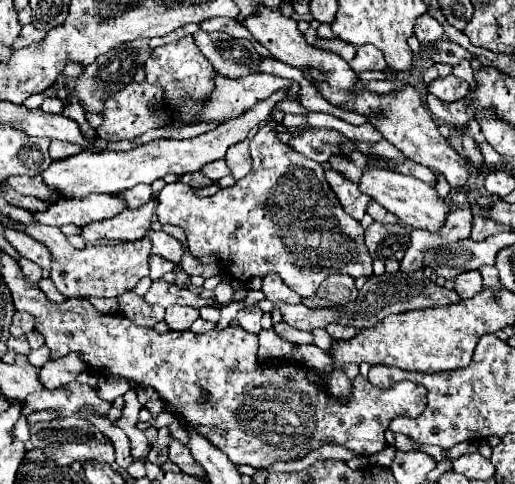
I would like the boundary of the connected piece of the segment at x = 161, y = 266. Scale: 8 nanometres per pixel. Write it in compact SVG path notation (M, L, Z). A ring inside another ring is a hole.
M150 255L150 279L152 281L156 281L156 279L160 279L164 273L168 273L168 271L172 271L174 269L174 265L170 265L170 261L166 261L164 257L154 257L154 255Z

